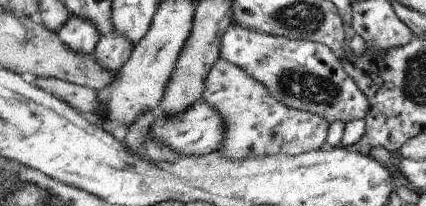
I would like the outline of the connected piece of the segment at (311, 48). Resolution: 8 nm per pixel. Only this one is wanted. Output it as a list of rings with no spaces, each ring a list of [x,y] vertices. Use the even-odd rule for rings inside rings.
[[[231,24],[226,29],[219,46],[219,58],[235,63],[247,75],[263,83],[275,99],[287,107],[309,111],[329,123],[365,118],[371,105],[367,93],[343,71],[338,54],[322,43],[273,37],[255,29],[245,29]]]

